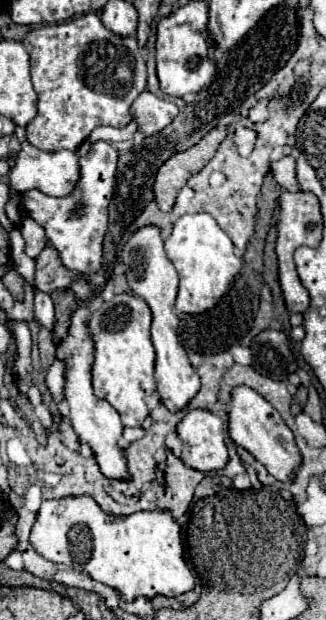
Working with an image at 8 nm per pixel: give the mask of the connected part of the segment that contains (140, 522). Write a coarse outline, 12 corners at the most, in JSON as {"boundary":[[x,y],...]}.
{"boundary":[[43,501],[29,543],[137,597],[195,587],[169,511]]}

